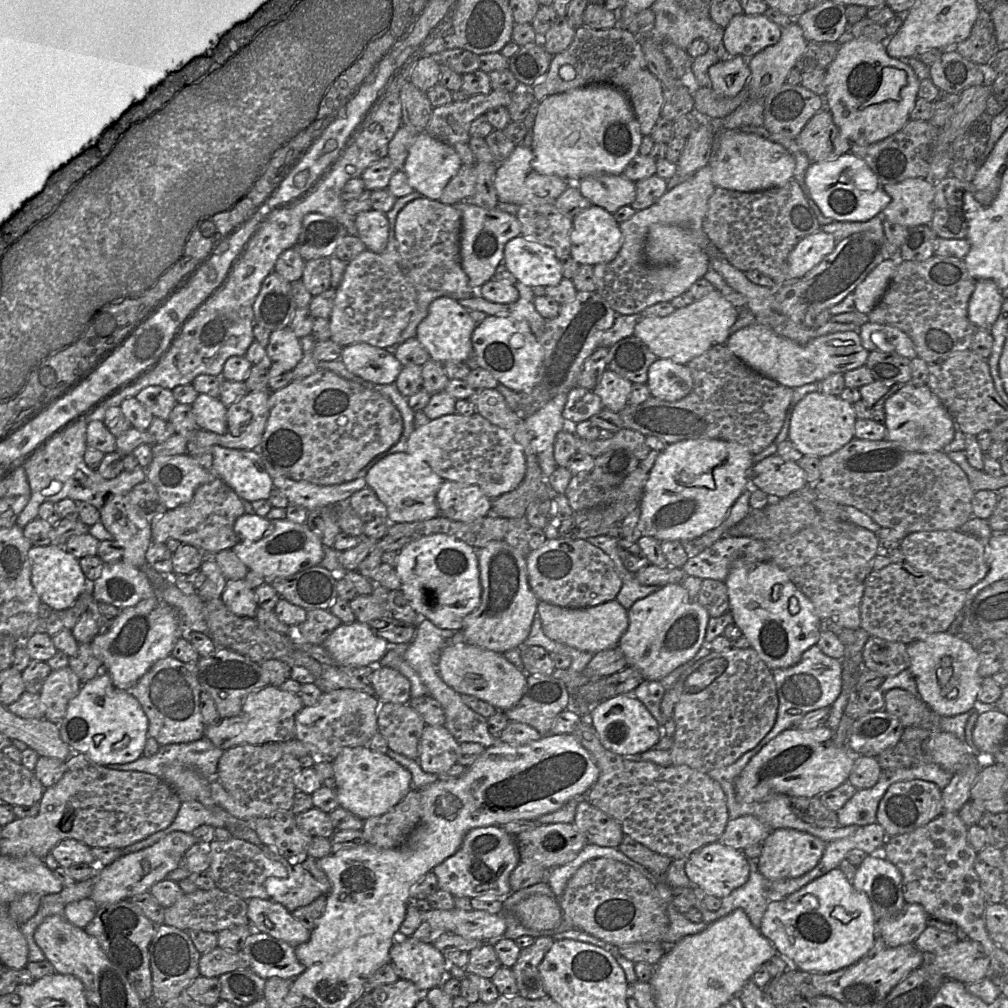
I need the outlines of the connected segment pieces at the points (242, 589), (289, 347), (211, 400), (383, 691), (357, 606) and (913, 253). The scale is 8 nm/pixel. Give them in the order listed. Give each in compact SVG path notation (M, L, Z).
M244 579L229 580L222 592L221 600L237 616L255 618L258 608L254 589Z
M284 328L272 332L269 343L265 349L269 359L274 363L280 363L285 369L294 370L304 356L301 341L296 337L290 328Z
M199 394L192 403L197 426L206 431L224 434L227 431L227 407L218 397Z
M375 666L371 685L380 703L408 704L411 699L408 679L393 668Z
M356 595L349 602L356 621L373 630L386 627L393 621L386 604L378 603L371 595Z
M930 224L910 227L900 249L902 261L925 261L935 253L937 235Z

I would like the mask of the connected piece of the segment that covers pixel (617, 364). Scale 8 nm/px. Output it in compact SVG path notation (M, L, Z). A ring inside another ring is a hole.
M631 335L609 348L606 368L631 383L646 383L649 367L658 358L638 337Z

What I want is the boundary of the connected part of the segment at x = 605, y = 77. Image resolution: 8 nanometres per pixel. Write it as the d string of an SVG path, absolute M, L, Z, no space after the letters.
M584 24L576 29L566 50L553 56L544 77L532 86L537 101L588 85L611 85L622 91L629 100L640 132L650 135L663 105L661 82L647 67L638 37L622 27L593 29Z

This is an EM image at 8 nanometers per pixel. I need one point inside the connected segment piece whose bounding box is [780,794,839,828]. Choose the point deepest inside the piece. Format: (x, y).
(809, 809)

